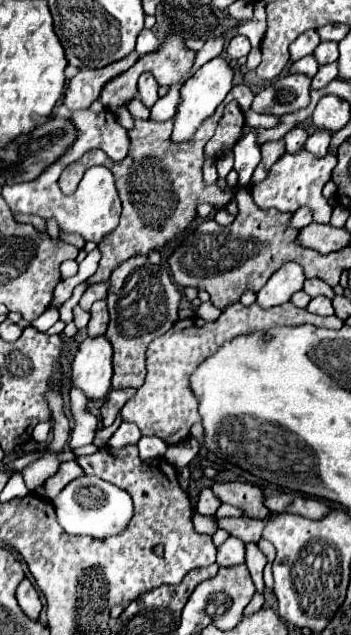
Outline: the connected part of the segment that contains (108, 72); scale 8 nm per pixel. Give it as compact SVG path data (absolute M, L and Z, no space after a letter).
M132 52L128 54L126 58L114 62L114 64L108 64L100 70L92 70L92 68L82 68L70 82L68 82L68 88L64 92L64 106L68 110L82 110L82 108L88 108L94 100L98 100L102 88L118 74L126 72L136 60L140 58L138 52Z

